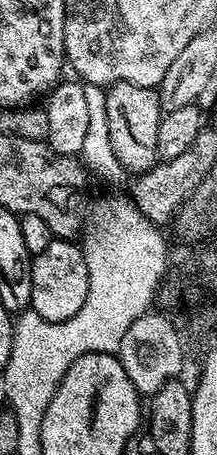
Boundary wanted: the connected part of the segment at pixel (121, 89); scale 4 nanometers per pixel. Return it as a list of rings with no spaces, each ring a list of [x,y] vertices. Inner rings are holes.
[[[113,83],[106,88],[107,111],[105,124],[107,136],[111,139],[112,152],[119,167],[128,167],[132,173],[149,170],[157,163],[158,125],[164,117],[159,105],[158,90],[132,83]]]

